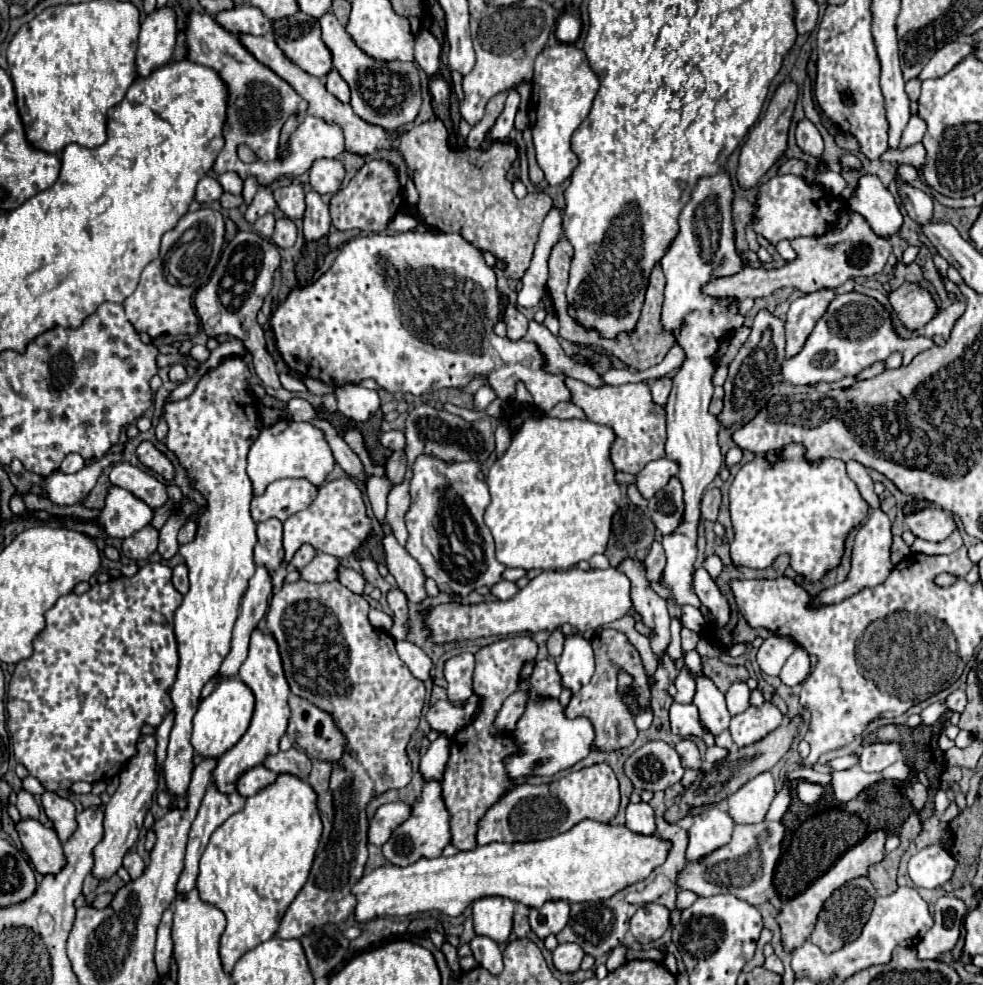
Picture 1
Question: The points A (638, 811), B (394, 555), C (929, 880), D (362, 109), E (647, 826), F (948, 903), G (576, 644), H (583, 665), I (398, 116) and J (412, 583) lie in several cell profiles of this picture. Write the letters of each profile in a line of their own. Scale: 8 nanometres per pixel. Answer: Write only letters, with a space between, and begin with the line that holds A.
A E
B J
C
D I
F
G H

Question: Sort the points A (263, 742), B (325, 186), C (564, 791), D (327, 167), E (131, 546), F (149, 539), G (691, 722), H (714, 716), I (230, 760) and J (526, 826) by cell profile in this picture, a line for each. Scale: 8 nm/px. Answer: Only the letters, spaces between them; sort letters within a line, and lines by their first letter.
A I
B D
C J
E F
G
H

